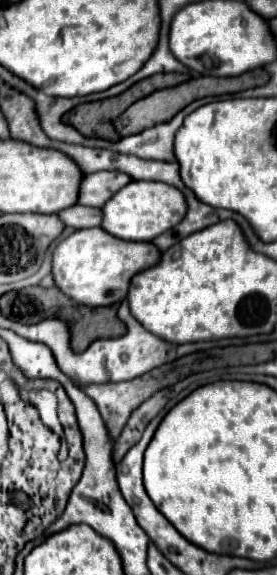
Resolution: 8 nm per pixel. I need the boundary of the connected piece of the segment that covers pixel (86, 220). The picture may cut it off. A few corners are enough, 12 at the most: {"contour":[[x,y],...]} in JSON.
{"contour":[[71,206],[59,212],[65,226],[93,228],[103,222],[103,210]]}

